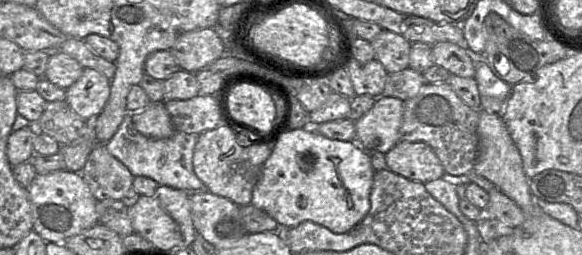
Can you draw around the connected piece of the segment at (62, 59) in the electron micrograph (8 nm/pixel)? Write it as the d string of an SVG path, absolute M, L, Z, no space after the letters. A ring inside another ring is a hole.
M50 52L44 78L67 90L81 77L83 70L82 65L68 54Z

